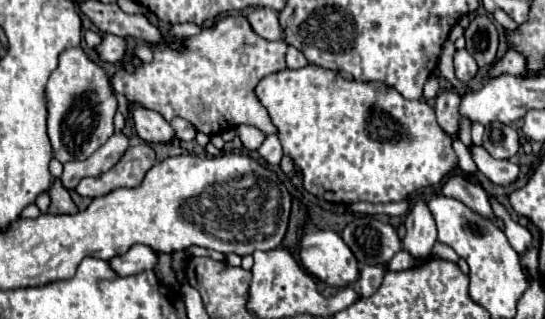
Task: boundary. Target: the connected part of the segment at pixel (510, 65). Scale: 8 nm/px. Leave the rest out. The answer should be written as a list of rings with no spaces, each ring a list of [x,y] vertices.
[[[508,49],[506,53],[504,53],[504,57],[502,59],[498,59],[494,65],[492,65],[492,69],[488,71],[488,79],[492,79],[492,77],[498,77],[498,75],[504,75],[504,73],[508,73],[508,75],[522,75],[524,73],[524,65],[526,65],[526,59],[518,53],[518,51],[514,51],[514,49]]]

